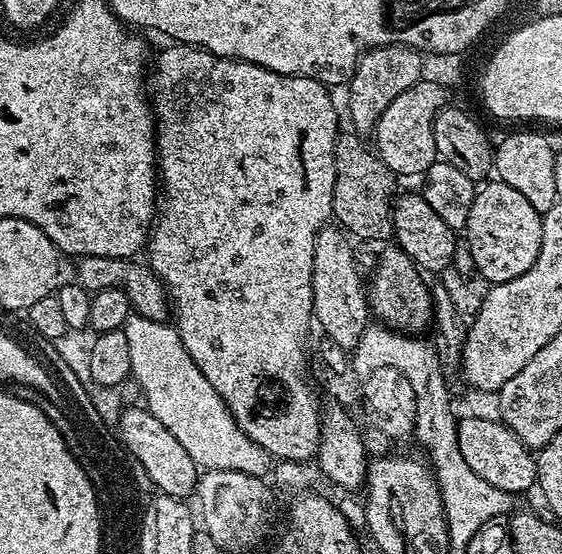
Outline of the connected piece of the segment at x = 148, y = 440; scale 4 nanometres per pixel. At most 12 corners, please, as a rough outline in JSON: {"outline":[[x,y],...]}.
{"outline":[[146,407],[117,436],[162,495],[187,498],[200,469]]}

